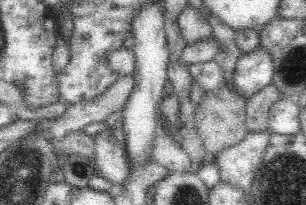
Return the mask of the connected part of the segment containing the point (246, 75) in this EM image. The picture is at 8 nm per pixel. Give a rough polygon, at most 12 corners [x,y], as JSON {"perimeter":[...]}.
{"perimeter":[[261,44],[241,53],[233,80],[251,96],[272,82],[273,58]]}

